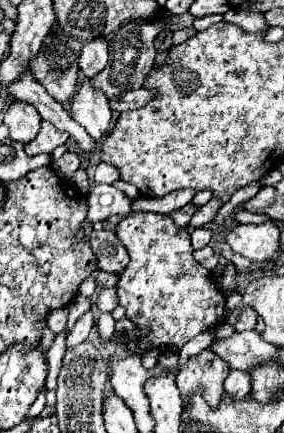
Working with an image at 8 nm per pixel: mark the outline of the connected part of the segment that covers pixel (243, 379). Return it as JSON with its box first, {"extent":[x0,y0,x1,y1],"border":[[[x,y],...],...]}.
{"extent":[224,370,250,400],"border":[[[230,370],[228,378],[224,380],[224,398],[242,400],[248,394],[250,394],[250,374],[248,372]]]}

